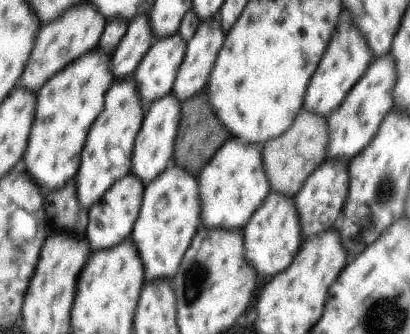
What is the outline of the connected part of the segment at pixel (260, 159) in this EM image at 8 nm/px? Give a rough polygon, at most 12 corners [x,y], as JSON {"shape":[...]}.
{"shape":[[230,138],[198,174],[201,228],[244,230],[272,192],[262,147]]}

